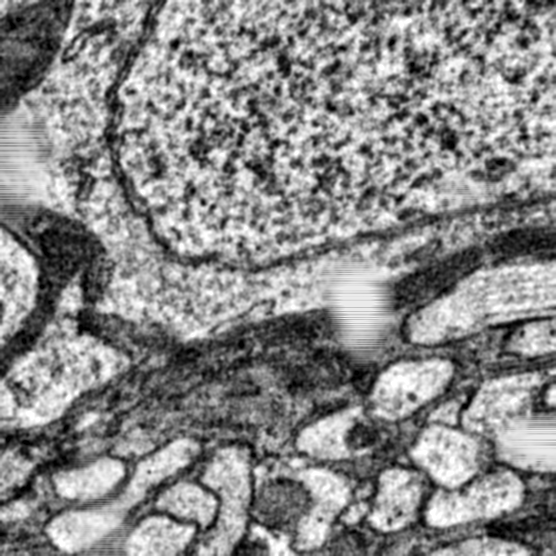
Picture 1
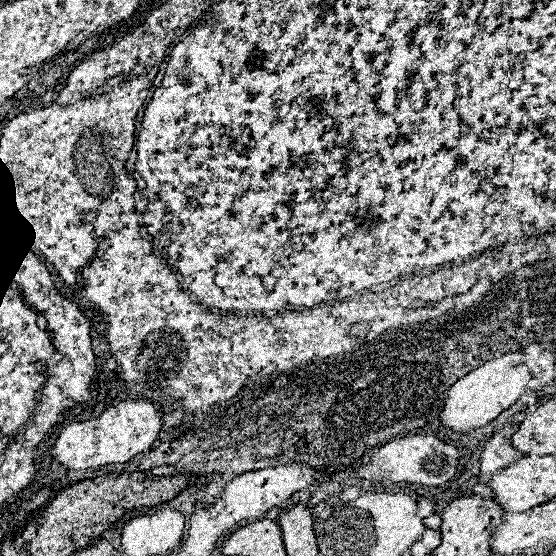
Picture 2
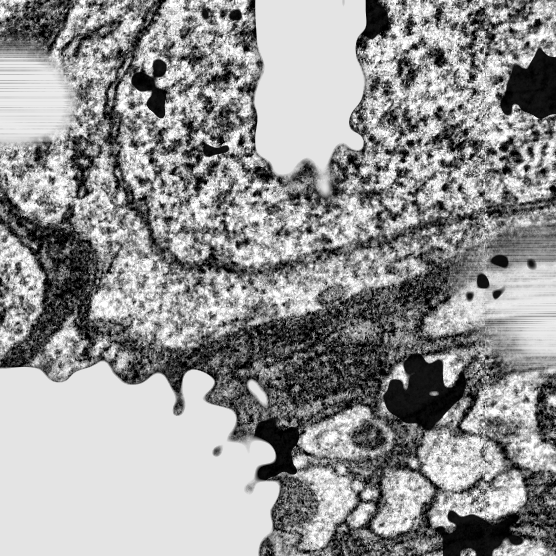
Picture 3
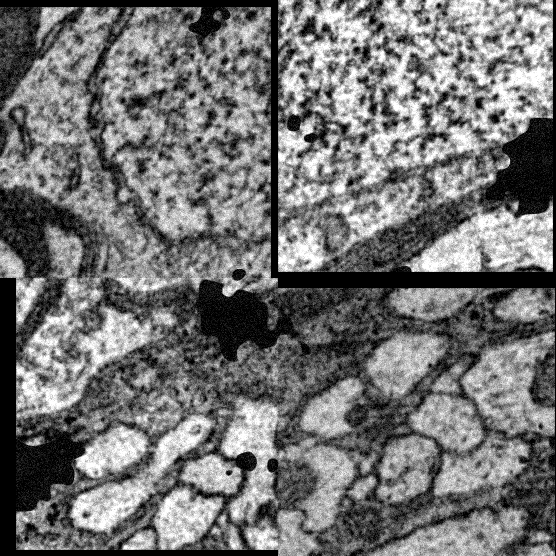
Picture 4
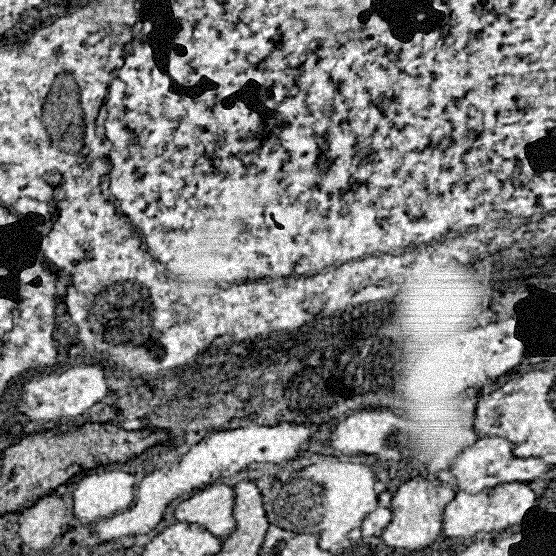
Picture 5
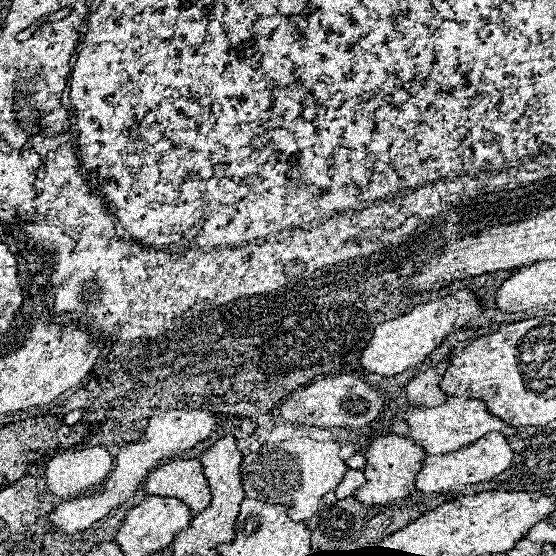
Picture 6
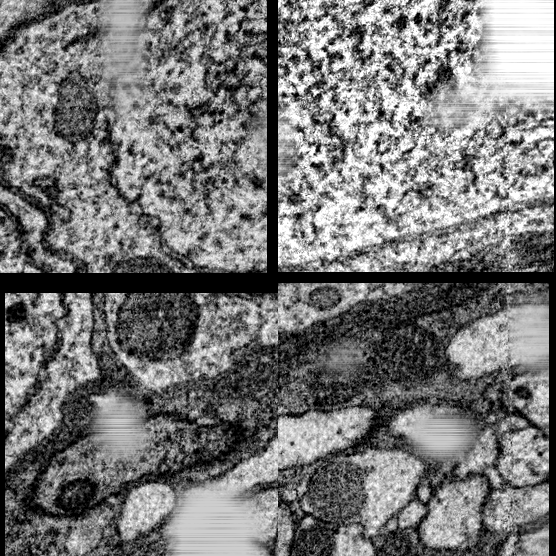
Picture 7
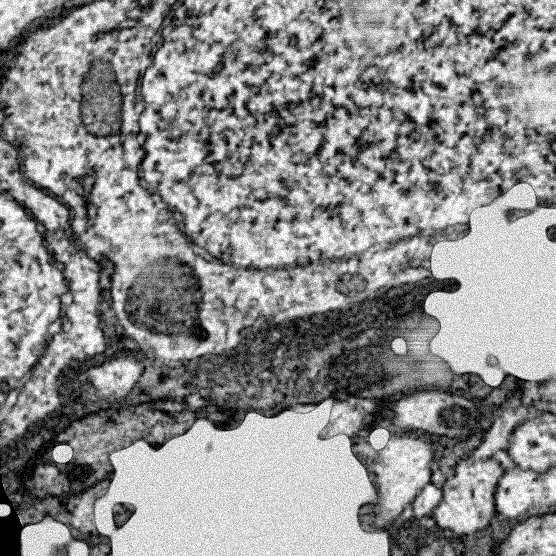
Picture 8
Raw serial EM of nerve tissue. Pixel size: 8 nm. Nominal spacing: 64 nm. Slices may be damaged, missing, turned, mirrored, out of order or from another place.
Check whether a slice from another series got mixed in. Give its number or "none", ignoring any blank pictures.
none

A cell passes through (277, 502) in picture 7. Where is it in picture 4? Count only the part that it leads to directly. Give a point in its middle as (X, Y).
(211, 474)

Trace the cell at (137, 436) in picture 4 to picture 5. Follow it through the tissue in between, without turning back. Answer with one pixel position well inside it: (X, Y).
(98, 496)

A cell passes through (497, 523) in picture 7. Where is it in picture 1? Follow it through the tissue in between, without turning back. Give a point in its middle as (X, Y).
(496, 494)

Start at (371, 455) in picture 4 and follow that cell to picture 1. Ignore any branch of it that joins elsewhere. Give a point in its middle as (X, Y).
(365, 491)

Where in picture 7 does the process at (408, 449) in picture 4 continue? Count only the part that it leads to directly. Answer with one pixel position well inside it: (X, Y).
(454, 521)

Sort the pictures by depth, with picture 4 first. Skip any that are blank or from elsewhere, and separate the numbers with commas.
4, 1, 3, 6, 2, 5, 8, 7

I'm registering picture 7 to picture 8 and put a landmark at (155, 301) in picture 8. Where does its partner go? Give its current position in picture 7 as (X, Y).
(147, 324)

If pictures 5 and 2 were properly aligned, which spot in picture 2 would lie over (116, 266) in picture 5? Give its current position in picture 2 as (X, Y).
(154, 308)

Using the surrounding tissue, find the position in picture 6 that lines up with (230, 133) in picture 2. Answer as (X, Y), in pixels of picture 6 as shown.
(161, 73)

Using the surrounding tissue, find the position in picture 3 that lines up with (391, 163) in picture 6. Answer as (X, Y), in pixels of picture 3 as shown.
(427, 199)

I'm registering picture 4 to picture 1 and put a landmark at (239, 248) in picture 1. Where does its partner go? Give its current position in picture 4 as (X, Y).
(227, 230)

